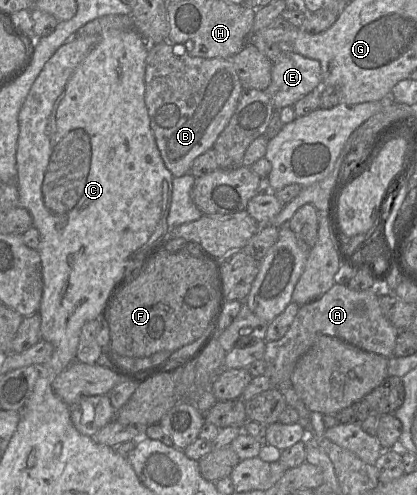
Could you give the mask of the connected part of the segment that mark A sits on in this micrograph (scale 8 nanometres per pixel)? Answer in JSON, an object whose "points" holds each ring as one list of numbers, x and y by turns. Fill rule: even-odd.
{"points":[[335,283,320,298,301,305,285,335,275,341,268,341,263,360,266,363,265,375,270,379,272,388,278,389,285,397,287,406,294,408,300,416,300,423,309,430,311,411,297,395,291,383,291,376,298,360,314,345,321,336,337,337,351,345,368,352,393,356,399,330,383,315,378,286,375,289,352,290,347,285]]}

